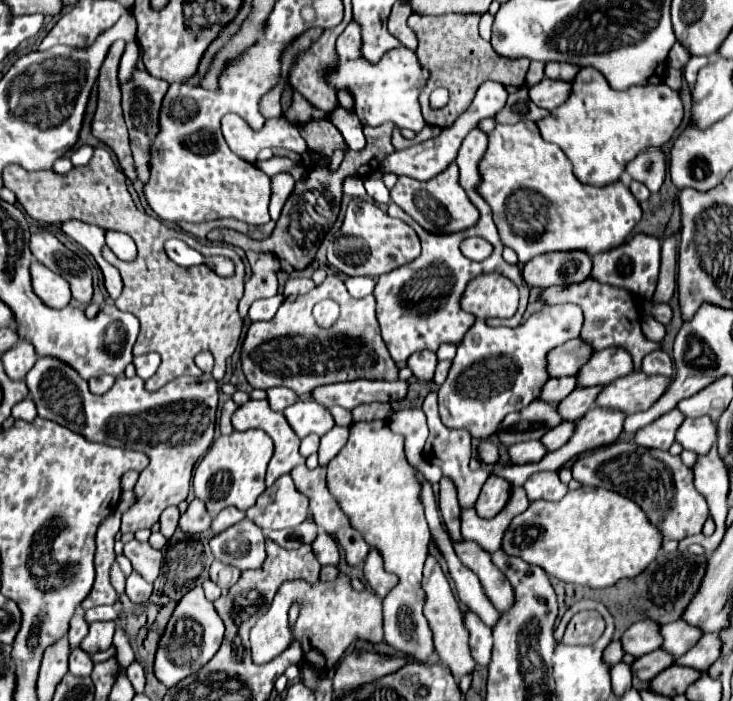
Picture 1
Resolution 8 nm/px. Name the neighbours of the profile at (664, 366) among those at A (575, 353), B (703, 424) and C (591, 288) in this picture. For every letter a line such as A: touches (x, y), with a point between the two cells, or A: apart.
A: apart
B: apart
C: touches (647, 354)

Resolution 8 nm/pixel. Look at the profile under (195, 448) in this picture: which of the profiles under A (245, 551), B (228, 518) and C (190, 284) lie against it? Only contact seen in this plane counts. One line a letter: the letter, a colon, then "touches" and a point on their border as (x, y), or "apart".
A: apart
B: apart
C: touches (169, 381)

